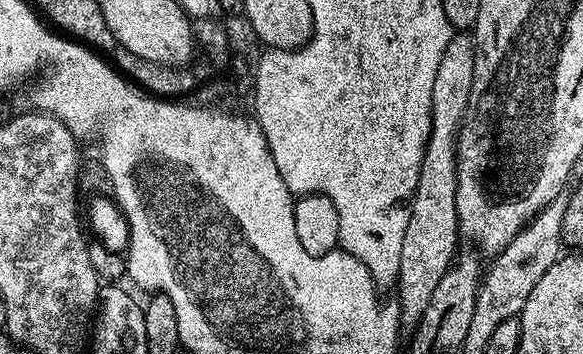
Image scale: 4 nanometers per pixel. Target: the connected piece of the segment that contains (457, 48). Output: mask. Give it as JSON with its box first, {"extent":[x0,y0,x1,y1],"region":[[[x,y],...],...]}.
{"extent":[396,32,476,327],"region":[[[455,32],[448,47],[444,47],[444,55],[440,55],[440,67],[436,67],[436,83],[432,83],[430,138],[420,167],[420,179],[410,202],[410,218],[404,231],[404,244],[400,247],[400,267],[396,282],[398,311],[403,326],[406,327],[418,324],[424,315],[424,307],[428,307],[428,299],[432,299],[432,291],[436,291],[436,286],[450,270],[450,264],[460,249],[454,147],[472,89],[472,71],[476,65],[474,47],[474,39],[469,32]]]}

